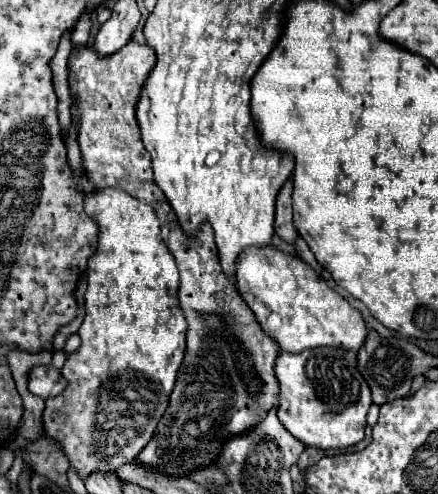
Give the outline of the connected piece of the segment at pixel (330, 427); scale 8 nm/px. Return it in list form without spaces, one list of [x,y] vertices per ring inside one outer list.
[[[324,346],[298,354],[280,352],[274,372],[280,382],[278,418],[302,444],[322,450],[346,449],[364,438],[366,412],[372,398],[366,380],[358,372],[356,352]]]

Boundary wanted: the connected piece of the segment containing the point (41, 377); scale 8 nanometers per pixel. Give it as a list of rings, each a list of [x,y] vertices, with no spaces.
[[[32,366],[28,372],[28,390],[40,398],[58,396],[66,390],[68,382],[58,368],[50,366]]]

